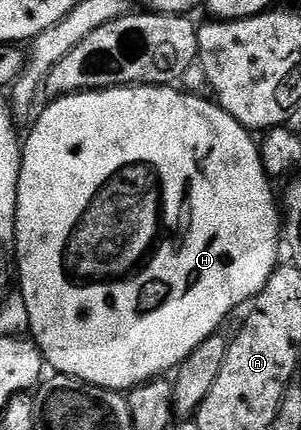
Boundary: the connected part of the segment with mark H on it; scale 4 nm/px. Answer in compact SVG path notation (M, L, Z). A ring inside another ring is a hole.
M117 85L110 89L89 89L66 93L52 99L52 102L40 113L40 118L32 125L28 137L23 138L20 150L20 174L18 175L18 197L16 207L16 261L20 264L20 285L18 291L26 299L26 311L28 312L28 327L31 340L36 342L40 356L44 358L47 368L65 377L75 377L77 381L85 381L87 385L97 385L103 389L115 389L127 391L146 381L162 375L166 369L175 370L187 359L193 349L205 338L211 336L215 329L236 308L239 310L245 303L251 301L254 295L265 286L266 279L275 271L278 258L276 248L282 245L282 213L278 208L278 197L272 194L272 185L268 173L264 170L263 159L260 155L260 145L252 142L253 134L240 125L225 111L220 108L215 100L196 96L194 93L186 93L179 87L168 85Z

